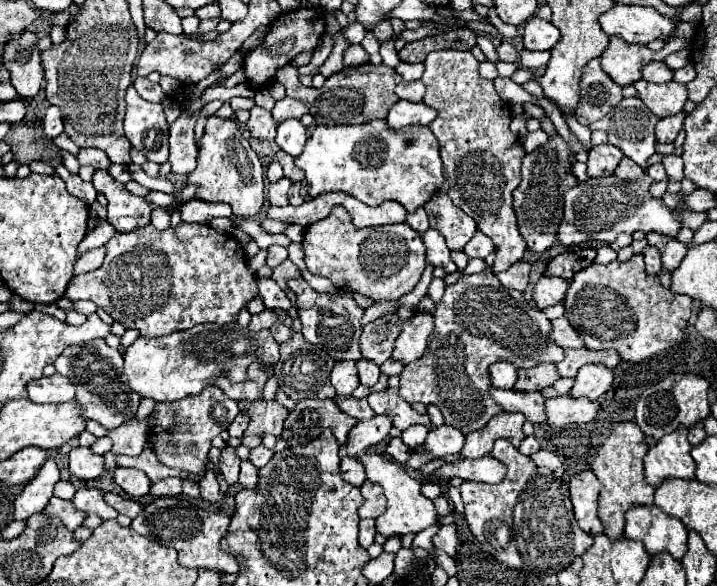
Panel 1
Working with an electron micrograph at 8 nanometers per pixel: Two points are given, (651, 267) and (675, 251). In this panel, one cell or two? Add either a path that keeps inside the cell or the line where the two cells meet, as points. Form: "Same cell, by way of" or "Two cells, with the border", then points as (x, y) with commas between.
Two cells, with the border (649, 244), (653, 245), (654, 247), (657, 247), (660, 250), (660, 253), (662, 254), (662, 270)

